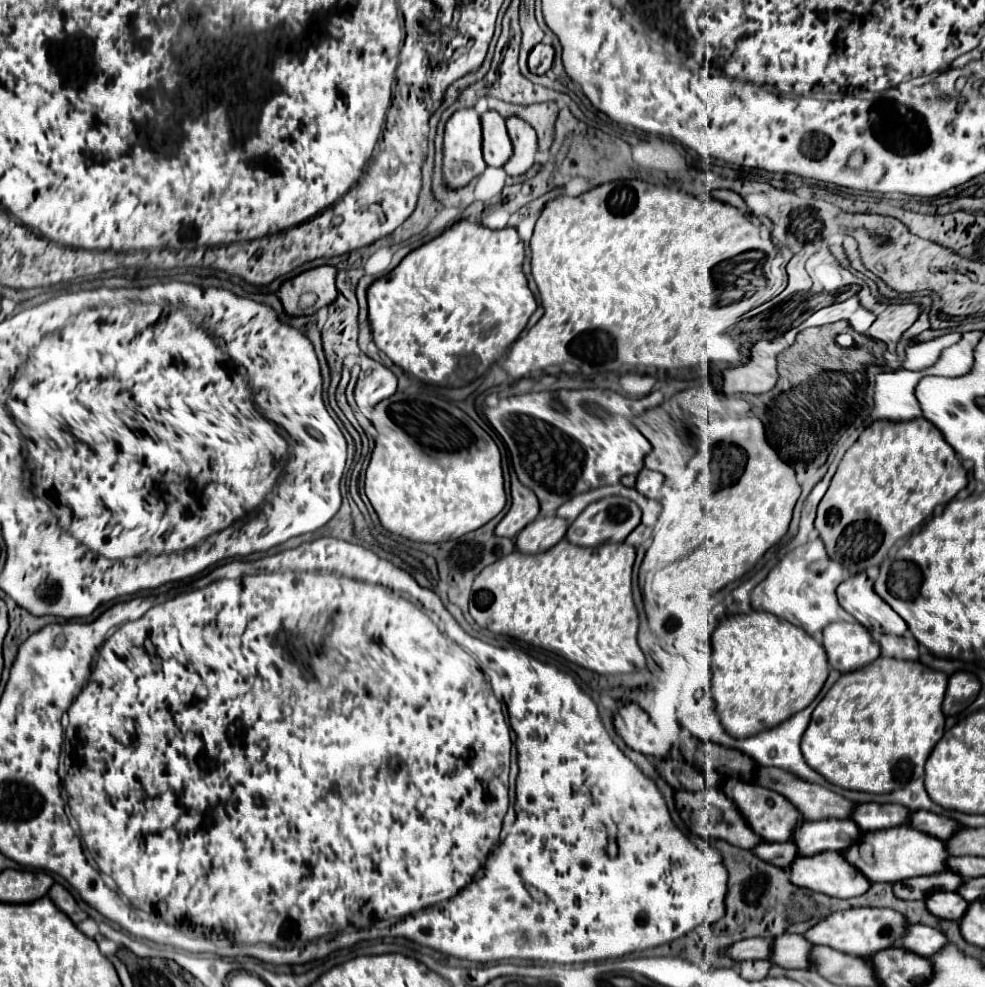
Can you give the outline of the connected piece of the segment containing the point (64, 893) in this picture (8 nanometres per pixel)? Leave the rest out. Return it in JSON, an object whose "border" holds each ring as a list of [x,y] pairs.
{"border":[[[55,884],[47,896],[53,900],[53,904],[55,904],[61,912],[65,912],[65,914],[71,918],[73,924],[79,924],[81,920],[87,918],[87,914],[79,908],[77,900],[73,900],[71,892],[69,892],[67,888],[63,888],[61,884]]]}

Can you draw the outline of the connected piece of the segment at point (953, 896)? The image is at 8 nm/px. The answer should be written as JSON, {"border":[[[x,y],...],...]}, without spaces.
{"border":[[[935,892],[925,904],[931,914],[945,920],[961,920],[969,908],[969,902],[957,892]]]}

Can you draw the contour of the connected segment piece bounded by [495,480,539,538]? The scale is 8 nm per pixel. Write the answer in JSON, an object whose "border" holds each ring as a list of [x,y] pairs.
{"border":[[[511,482],[511,508],[505,514],[505,518],[497,524],[495,534],[513,538],[517,536],[529,522],[533,522],[539,514],[539,502],[537,496],[525,488],[521,482]]]}

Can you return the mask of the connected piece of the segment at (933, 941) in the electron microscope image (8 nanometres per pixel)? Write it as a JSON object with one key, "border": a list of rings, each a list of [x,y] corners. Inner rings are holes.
{"border":[[[911,924],[911,932],[907,932],[907,936],[903,938],[903,948],[917,952],[925,958],[931,958],[933,954],[941,952],[947,944],[949,940],[943,932],[923,924]]]}

